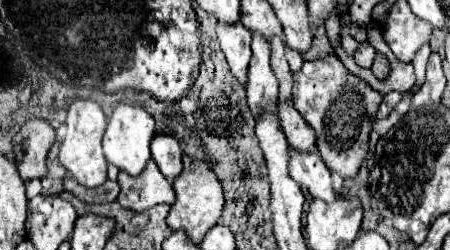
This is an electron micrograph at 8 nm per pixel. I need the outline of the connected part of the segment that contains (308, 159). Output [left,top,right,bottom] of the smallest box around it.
[288,148,336,202]

